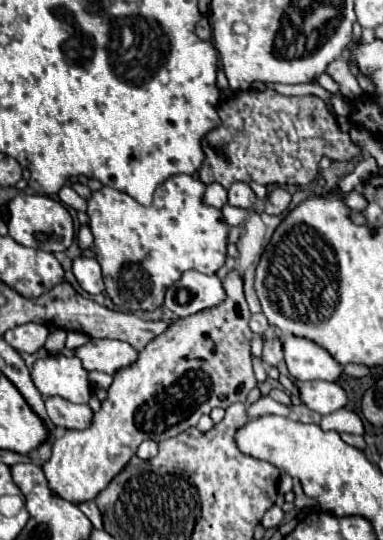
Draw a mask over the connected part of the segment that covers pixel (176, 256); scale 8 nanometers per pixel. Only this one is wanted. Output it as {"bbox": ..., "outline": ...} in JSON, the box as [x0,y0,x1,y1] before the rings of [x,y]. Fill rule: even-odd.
{"bbox":[87,174,229,310],"outline":[[[173,174],[157,190],[151,206],[143,206],[129,194],[111,186],[91,192],[87,200],[89,228],[93,232],[93,248],[103,268],[105,292],[119,308],[157,310],[163,296],[183,272],[199,270],[217,274],[227,260],[229,226],[219,208],[203,202],[205,184],[189,174]]]}

